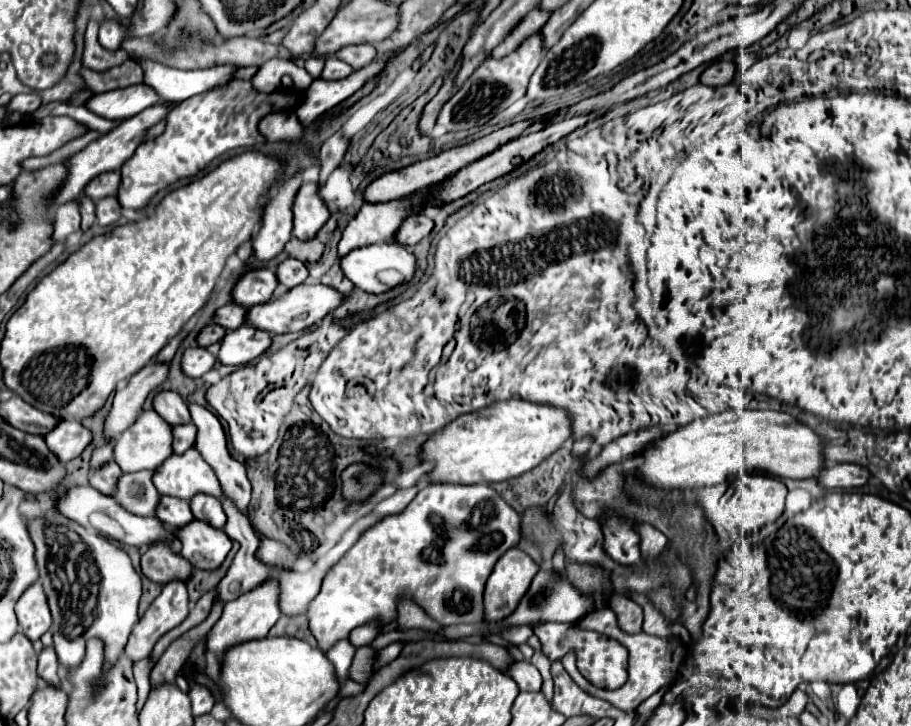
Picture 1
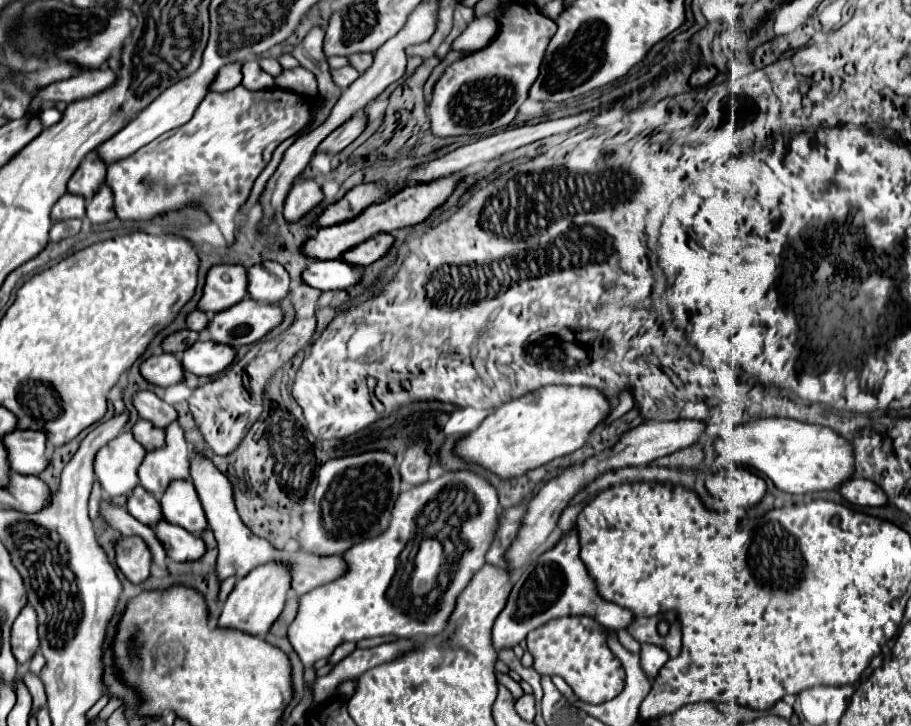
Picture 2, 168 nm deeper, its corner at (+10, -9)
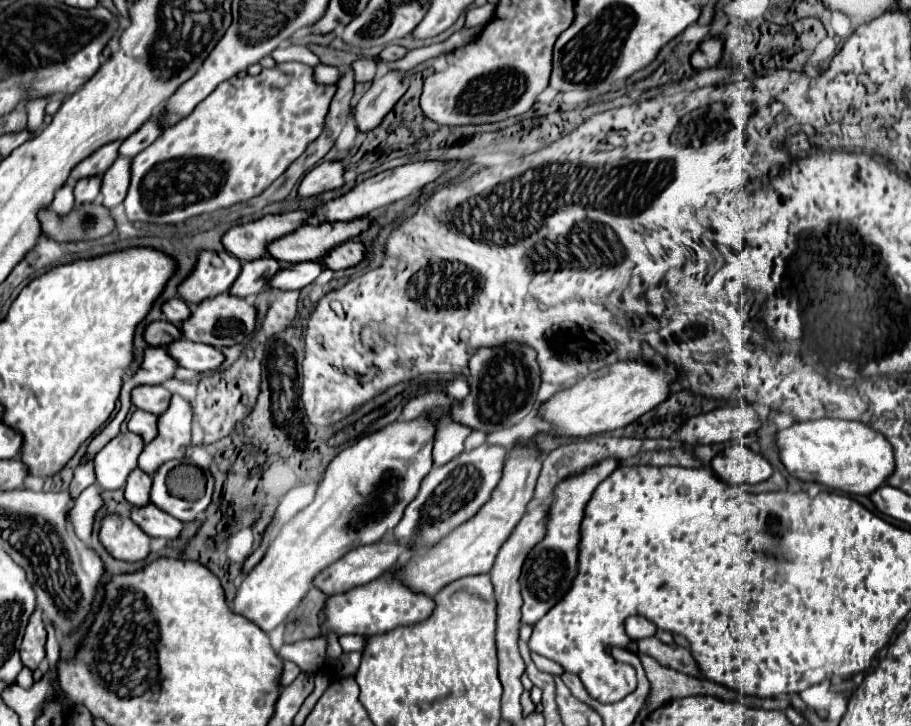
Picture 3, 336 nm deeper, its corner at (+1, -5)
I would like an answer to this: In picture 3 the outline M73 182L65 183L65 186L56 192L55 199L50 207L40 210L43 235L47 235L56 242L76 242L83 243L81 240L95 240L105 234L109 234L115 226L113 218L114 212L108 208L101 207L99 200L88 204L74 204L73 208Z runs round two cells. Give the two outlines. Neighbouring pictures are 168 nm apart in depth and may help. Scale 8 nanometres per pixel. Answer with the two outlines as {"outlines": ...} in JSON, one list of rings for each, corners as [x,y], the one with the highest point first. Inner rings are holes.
{"outlines":[[[[68,182],[56,192],[55,199],[50,206],[50,210],[54,215],[58,215],[58,217],[67,217],[70,212],[72,212],[71,208],[73,208],[74,195],[72,192],[73,188],[73,182]]],[[[99,200],[74,206],[67,217],[54,215],[50,207],[40,210],[43,235],[56,242],[83,243],[81,240],[95,240],[113,230],[114,212],[101,207]]]]}

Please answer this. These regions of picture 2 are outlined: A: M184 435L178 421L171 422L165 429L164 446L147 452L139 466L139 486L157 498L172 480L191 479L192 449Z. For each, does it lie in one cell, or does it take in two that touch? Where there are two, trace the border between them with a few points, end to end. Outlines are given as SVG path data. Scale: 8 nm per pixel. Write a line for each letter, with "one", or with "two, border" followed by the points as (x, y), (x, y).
A: one

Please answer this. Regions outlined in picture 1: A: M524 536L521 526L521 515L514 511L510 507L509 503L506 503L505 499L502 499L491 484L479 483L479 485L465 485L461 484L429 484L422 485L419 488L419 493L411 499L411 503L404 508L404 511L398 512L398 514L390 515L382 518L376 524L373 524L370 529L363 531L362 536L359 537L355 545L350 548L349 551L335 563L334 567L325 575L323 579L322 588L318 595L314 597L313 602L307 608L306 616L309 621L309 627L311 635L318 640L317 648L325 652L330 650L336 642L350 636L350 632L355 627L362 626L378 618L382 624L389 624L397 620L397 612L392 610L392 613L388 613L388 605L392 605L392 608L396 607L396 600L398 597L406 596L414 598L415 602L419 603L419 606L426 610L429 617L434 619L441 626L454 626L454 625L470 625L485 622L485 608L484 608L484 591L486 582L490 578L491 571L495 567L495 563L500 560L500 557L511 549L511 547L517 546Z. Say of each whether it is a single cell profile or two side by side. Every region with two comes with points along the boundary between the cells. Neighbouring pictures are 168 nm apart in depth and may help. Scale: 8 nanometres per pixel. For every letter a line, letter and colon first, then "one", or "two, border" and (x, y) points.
A: one

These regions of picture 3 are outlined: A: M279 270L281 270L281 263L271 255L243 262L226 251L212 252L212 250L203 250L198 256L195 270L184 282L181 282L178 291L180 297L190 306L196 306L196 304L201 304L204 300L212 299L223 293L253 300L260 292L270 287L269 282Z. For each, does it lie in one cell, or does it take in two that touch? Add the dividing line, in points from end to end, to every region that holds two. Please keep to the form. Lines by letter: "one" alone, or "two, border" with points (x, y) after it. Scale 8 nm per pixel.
A: two, border (243, 262), (240, 272), (230, 286), (228, 293)

